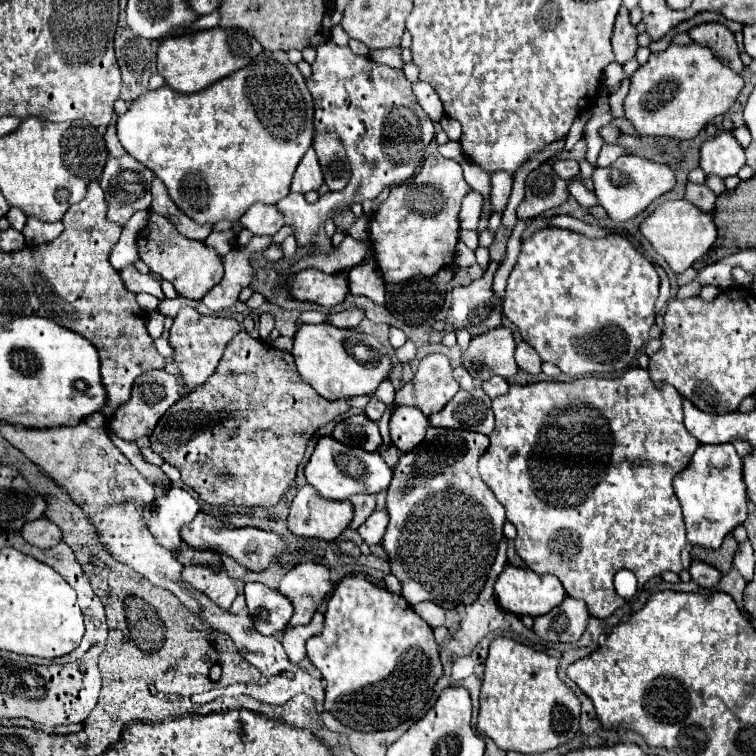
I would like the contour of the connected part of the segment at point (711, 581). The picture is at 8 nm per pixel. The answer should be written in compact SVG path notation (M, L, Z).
M699 560L691 562L689 572L691 572L693 582L697 582L701 588L715 588L719 584L719 580L721 580L721 572L719 570L715 570L713 566L703 564Z

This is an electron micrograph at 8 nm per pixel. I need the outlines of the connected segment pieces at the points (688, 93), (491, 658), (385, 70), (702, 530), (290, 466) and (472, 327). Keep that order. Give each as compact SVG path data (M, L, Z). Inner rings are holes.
M671 44L665 52L651 54L631 76L631 88L625 98L625 116L639 136L691 140L715 116L725 114L735 104L741 88L743 78L731 68L719 64L709 48L699 44Z
M495 638L489 646L479 704L477 732L489 736L503 752L547 752L569 742L579 728L581 704L559 680L557 658L511 638Z
M327 40L325 44L321 44L317 48L317 60L313 62L311 78L307 78L307 88L315 102L315 132L337 134L347 152L349 164L351 164L351 180L349 180L347 188L343 188L339 192L323 194L313 204L307 202L305 195L294 192L290 192L277 202L277 210L283 214L285 224L293 228L293 236L295 236L297 244L305 250L311 250L329 218L333 220L343 210L351 208L355 202L363 202L367 198L377 198L385 186L403 184L415 174L417 166L421 164L421 160L425 156L429 142L435 136L435 124L425 114L425 110L419 106L419 102L411 90L411 82L405 78L403 70L377 64L369 56L357 56L351 52L349 46L341 48L333 40Z
M719 444L719 446L699 446L691 464L679 472L673 480L673 490L681 502L683 508L683 520L685 520L685 532L687 542L703 548L719 548L723 544L723 538L747 518L747 494L743 484L743 460L737 456L733 444Z
M241 330L227 344L223 358L211 380L207 380L205 388L197 388L179 398L161 416L151 434L151 450L175 466L181 472L183 484L193 488L207 504L227 508L235 506L245 510L253 506L269 508L277 504L287 486L293 484L297 466L315 430L349 410L349 400L325 400L309 384L303 384L295 372L293 356L289 352L281 352ZM219 474L233 474L233 480L225 482L219 478Z
M491 260L487 272L469 286L453 288L447 324L455 330L465 328L471 336L479 336L501 324L501 302L493 294L493 274L499 262Z

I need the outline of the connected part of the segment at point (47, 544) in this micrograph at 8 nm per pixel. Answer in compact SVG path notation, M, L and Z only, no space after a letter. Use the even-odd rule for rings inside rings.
M39 518L39 520L25 524L21 534L29 544L39 546L39 548L53 548L55 544L61 542L59 526L53 524L51 520L47 520L47 518Z

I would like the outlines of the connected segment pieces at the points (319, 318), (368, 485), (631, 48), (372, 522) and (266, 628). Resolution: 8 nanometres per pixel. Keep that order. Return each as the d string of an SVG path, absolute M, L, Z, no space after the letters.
M316 311L303 312L296 321L296 330L301 324L319 324L326 320L328 314Z
M331 436L317 440L317 446L311 454L311 460L305 466L307 484L311 484L321 496L331 500L349 500L355 494L377 494L387 490L391 482L391 468L385 464L379 452L365 452L361 448L351 450Z
M621 8L617 12L615 28L613 28L613 36L611 36L611 46L613 46L615 62L619 62L619 64L625 64L627 60L631 60L635 56L637 34L635 34L635 26L631 26L631 22L629 22L627 8Z
M375 510L375 512L359 526L357 532L361 534L361 538L363 538L369 546L373 546L373 544L379 544L379 542L383 540L387 522L389 522L387 510Z
M251 582L245 584L245 598L249 616L257 632L279 634L283 628L287 628L293 606L281 592L271 590L259 582Z

